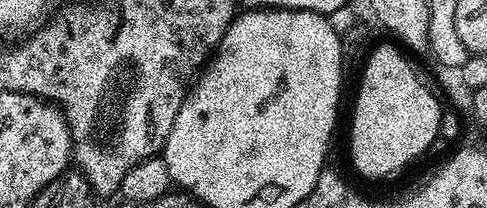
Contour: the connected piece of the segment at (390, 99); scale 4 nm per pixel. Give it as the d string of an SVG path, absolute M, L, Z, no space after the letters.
M383 43L372 49L359 79L355 108L351 111L351 163L356 173L367 179L383 179L386 175L397 174L402 167L421 158L439 139L439 122L444 108L439 107L438 97L423 84L414 65L406 59L408 56L398 46L395 47Z

